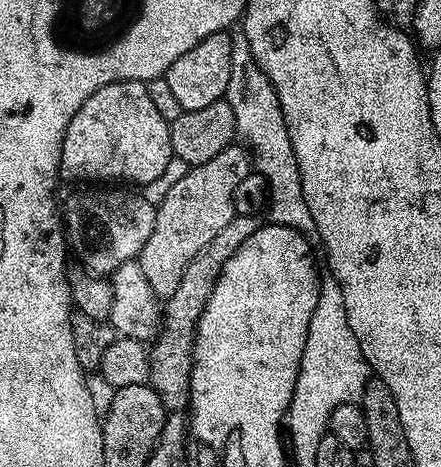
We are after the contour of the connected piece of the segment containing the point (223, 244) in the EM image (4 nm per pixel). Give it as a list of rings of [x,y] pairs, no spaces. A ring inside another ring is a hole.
[[[236,216],[222,229],[208,245],[187,265],[175,293],[163,303],[163,322],[157,338],[149,347],[149,386],[159,393],[161,406],[169,413],[181,413],[188,408],[189,390],[191,389],[191,369],[193,368],[193,342],[197,336],[199,317],[203,317],[203,309],[211,297],[211,289],[227,261],[231,261],[231,253],[255,233],[259,223],[254,216]]]

